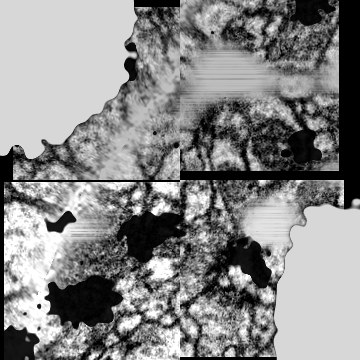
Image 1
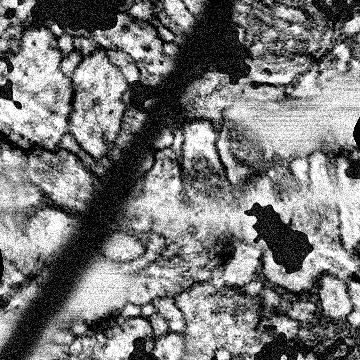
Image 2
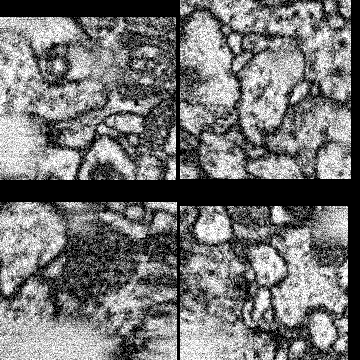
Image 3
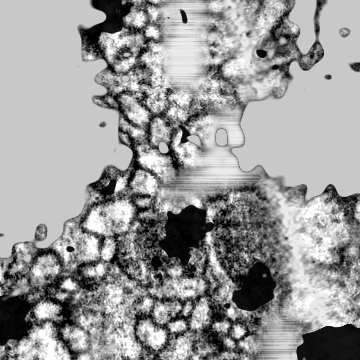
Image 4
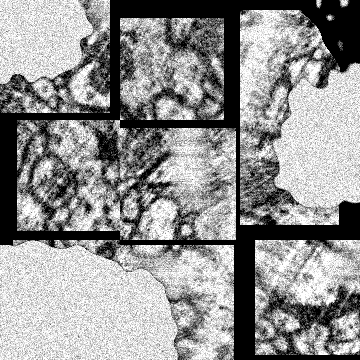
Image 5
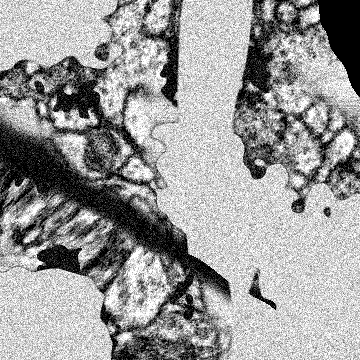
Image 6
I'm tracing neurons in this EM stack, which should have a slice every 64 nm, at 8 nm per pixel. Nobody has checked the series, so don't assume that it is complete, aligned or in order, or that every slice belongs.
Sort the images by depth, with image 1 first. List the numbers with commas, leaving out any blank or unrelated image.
1, 2, 3, 5, 6, 4

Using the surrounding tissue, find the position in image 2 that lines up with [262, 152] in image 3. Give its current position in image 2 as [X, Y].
[104, 165]

